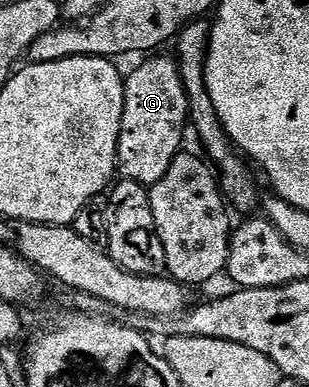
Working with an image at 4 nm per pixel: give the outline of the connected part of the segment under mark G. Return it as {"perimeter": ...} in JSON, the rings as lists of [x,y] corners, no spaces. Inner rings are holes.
{"perimeter":[[[164,53],[147,57],[123,85],[123,116],[119,134],[117,171],[124,179],[132,179],[151,188],[169,171],[169,165],[181,154],[183,130],[188,130],[187,94],[181,81],[179,64]]]}

